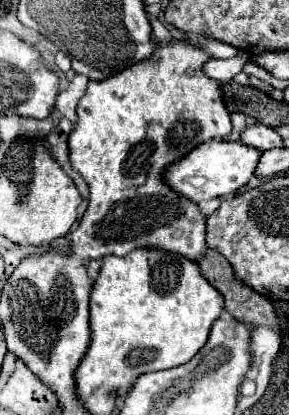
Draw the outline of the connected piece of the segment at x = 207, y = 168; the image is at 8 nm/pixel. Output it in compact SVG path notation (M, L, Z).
M225 139L205 141L197 145L193 151L189 151L185 157L181 157L179 161L165 167L163 181L169 189L173 189L175 193L179 193L181 197L193 203L201 203L213 197L225 197L241 189L251 179L259 155L261 151L247 147L243 143L233 143Z

